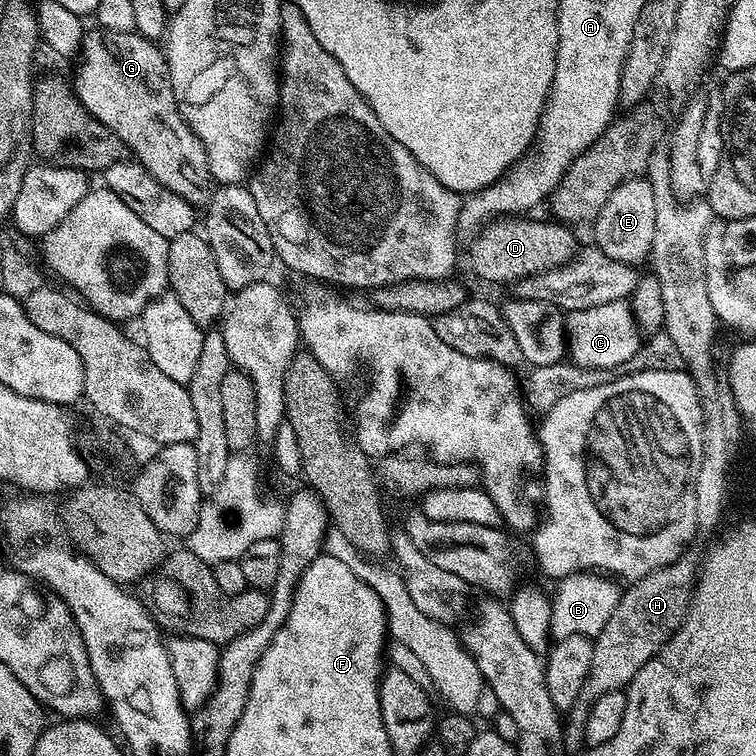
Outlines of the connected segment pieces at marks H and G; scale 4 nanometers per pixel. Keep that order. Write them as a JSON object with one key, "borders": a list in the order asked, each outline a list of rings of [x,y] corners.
{"borders":[[[[685,554],[673,564],[651,572],[623,589],[614,614],[610,614],[610,622],[606,622],[606,626],[602,626],[602,630],[594,637],[594,658],[588,667],[582,694],[563,721],[564,747],[569,753],[585,747],[586,718],[592,703],[602,694],[627,689],[634,674],[638,674],[638,670],[650,662],[654,653],[675,634],[683,622],[688,613],[688,604],[692,601],[692,591],[696,589],[698,575],[697,561],[692,561],[690,556]]],[[[97,27],[95,31],[89,31],[80,45],[80,65],[76,68],[76,80],[74,79],[76,97],[91,116],[102,122],[102,126],[114,130],[114,134],[122,138],[129,153],[161,186],[178,194],[178,198],[186,198],[186,202],[194,206],[207,205],[212,199],[214,188],[206,150],[178,110],[168,73],[168,58],[164,55],[161,45],[157,41],[147,40],[137,31],[115,32],[102,27]]]]}

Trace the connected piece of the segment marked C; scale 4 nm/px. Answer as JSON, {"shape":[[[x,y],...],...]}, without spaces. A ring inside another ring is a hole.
{"shape":[[[628,300],[606,302],[606,306],[594,306],[586,310],[569,312],[566,316],[566,348],[571,363],[578,367],[616,367],[638,354],[642,345],[642,333],[632,313]]]}

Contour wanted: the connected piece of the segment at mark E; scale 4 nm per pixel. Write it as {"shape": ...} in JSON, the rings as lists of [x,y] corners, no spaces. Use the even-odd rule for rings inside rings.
{"shape":[[[647,178],[627,180],[606,198],[606,206],[596,215],[594,229],[596,228],[595,247],[602,250],[614,262],[626,262],[633,266],[647,261],[652,254],[654,242],[654,190]]]}

